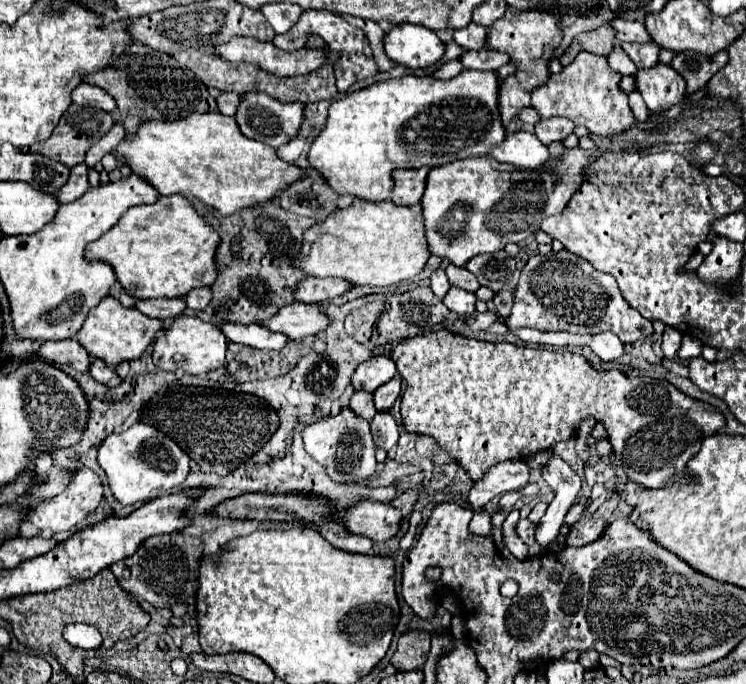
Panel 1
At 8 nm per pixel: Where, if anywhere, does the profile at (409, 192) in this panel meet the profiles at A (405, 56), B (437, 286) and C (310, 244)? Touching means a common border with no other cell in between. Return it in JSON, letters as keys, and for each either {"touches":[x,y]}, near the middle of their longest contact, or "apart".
{"A":"apart","B":"apart","C":{"touches":[403,205]}}

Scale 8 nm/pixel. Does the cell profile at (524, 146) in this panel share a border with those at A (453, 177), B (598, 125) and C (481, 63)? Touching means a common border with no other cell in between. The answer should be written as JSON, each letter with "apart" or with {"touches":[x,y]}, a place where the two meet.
{"A":{"touches":[515,164]},"B":"apart","C":"apart"}

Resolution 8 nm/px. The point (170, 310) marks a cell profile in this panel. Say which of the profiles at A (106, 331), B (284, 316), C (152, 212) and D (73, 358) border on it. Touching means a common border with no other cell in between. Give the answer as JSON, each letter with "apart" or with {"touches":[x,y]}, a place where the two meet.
{"A":{"touches":[147,314]},"B":"apart","C":{"touches":[159,297]},"D":"apart"}

